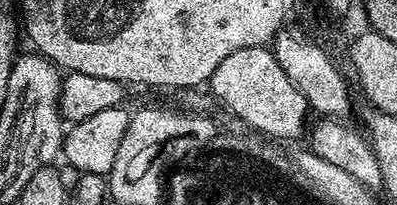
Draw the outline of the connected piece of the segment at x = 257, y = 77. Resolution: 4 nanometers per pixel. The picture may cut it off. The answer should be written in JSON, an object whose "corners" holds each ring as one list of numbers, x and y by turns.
{"corners":[[267,45,241,47,241,51,233,51,233,55,228,55,217,66,217,71,213,71,209,88,225,108,232,109,248,125,248,130,271,139,299,137,302,133,304,136,309,116,305,95,290,81]]}

